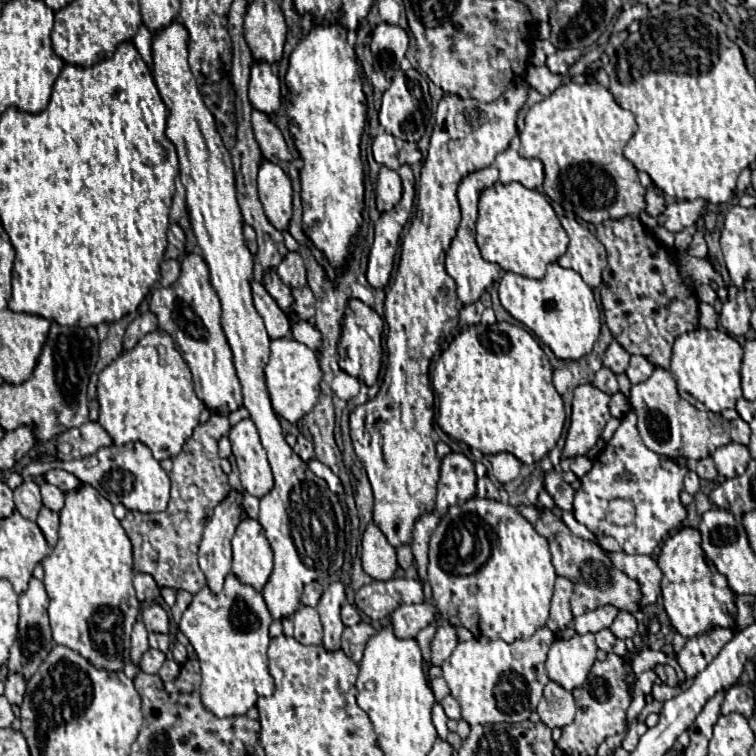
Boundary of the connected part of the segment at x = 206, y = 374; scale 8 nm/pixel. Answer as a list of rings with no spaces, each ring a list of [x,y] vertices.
[[[188,252],[180,258],[182,274],[168,288],[156,288],[150,294],[150,310],[158,318],[158,326],[168,332],[186,360],[198,398],[208,408],[218,408],[224,414],[242,406],[242,392],[232,364],[232,352],[220,326],[220,300],[210,284],[210,270],[204,258],[196,252]]]

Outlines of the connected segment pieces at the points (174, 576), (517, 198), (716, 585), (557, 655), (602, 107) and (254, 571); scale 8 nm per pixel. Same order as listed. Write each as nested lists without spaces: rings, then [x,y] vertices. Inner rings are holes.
[[[214,414],[206,424],[196,426],[194,434],[184,444],[182,452],[174,458],[166,458],[160,462],[164,472],[172,480],[170,504],[166,512],[158,512],[158,514],[128,512],[126,518],[122,520],[122,528],[126,530],[134,548],[134,570],[142,574],[150,574],[160,588],[168,586],[174,590],[186,590],[190,594],[196,594],[206,584],[198,568],[196,554],[210,512],[214,512],[214,508],[230,492],[228,478],[220,468],[220,456],[218,456],[218,440],[228,430],[230,430],[230,422],[226,416],[220,414]]]
[[[498,182],[480,196],[476,242],[484,260],[532,280],[542,280],[548,264],[564,256],[568,248],[568,236],[560,220],[540,192],[528,190],[522,184],[502,186]]]
[[[682,528],[670,536],[658,556],[658,566],[664,572],[662,598],[666,614],[678,634],[694,638],[706,634],[712,628],[732,628],[736,620],[736,594],[728,588],[726,576],[714,566],[706,564],[706,556],[700,548],[700,536],[694,528]]]
[[[576,634],[570,640],[554,640],[546,660],[546,674],[552,682],[572,692],[584,684],[596,660],[596,652],[598,646],[594,644],[594,634]]]
[[[564,84],[546,100],[534,104],[526,114],[526,126],[520,134],[520,150],[522,158],[536,158],[544,164],[544,186],[542,192],[556,204],[560,204],[566,214],[574,214],[578,220],[588,224],[600,224],[604,220],[620,220],[624,216],[638,218],[644,226],[654,228],[656,237],[665,246],[673,248],[675,236],[665,228],[660,228],[658,222],[646,212],[646,188],[638,180],[638,170],[624,158],[622,150],[628,140],[636,134],[638,126],[634,122],[634,114],[620,108],[614,96],[600,84]]]
[[[246,518],[238,524],[232,540],[232,552],[234,576],[242,584],[252,586],[256,592],[262,592],[272,574],[274,558],[270,544],[266,544],[266,538],[262,536],[262,526],[256,520]]]

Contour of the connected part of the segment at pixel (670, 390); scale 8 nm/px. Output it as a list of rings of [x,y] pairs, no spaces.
[[[656,368],[646,382],[632,386],[630,402],[638,414],[638,432],[642,436],[642,442],[656,454],[668,458],[702,460],[712,456],[716,448],[730,442],[730,422],[720,414],[702,412],[682,400],[676,390],[676,380],[668,370]]]

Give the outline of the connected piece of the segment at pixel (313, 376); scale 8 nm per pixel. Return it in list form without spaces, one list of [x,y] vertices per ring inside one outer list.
[[[290,336],[280,338],[280,340],[272,340],[270,362],[266,364],[264,372],[266,372],[266,386],[270,392],[272,408],[278,416],[286,418],[288,422],[296,424],[318,402],[322,370],[320,370],[318,354],[314,350],[310,350],[306,344],[300,344]]]

